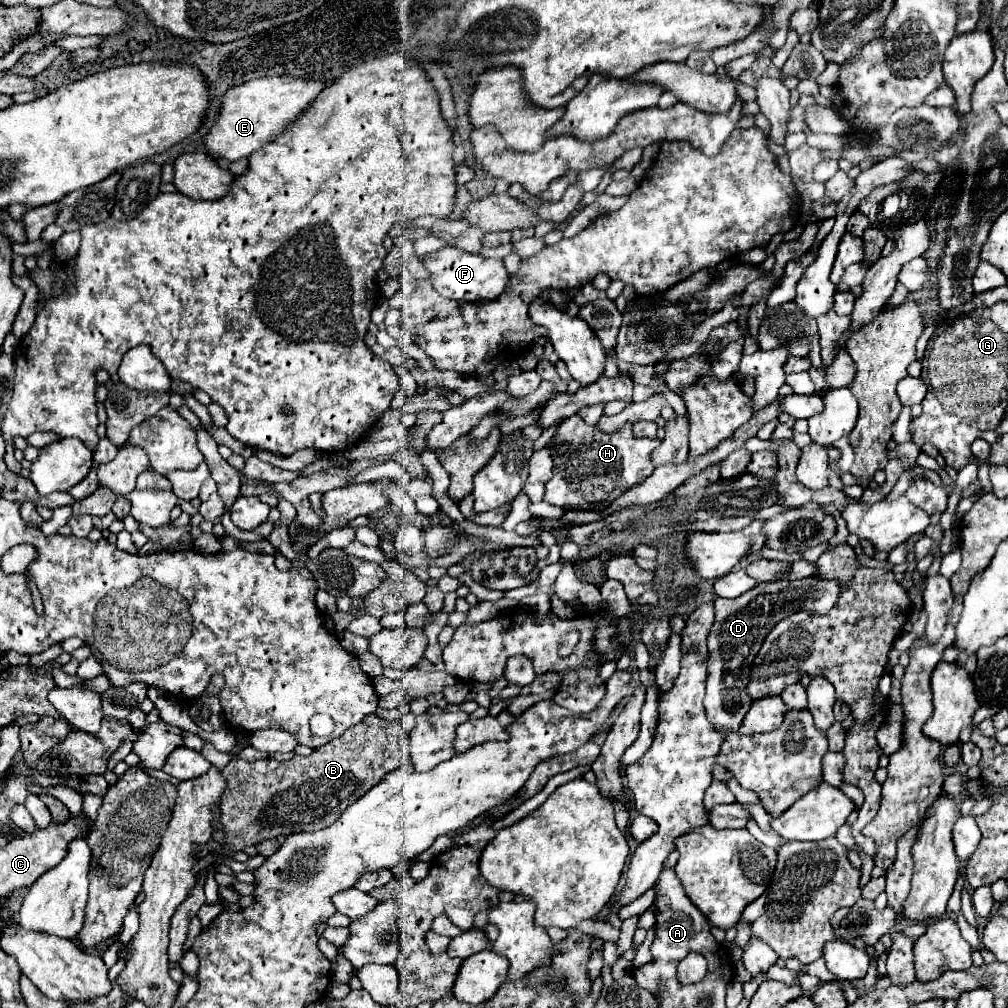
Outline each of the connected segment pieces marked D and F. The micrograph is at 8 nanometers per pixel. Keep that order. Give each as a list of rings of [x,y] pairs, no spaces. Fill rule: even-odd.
[[[815,576],[803,580],[783,580],[783,582],[765,582],[757,584],[757,588],[727,600],[715,598],[715,624],[707,636],[709,644],[709,680],[707,680],[707,696],[705,696],[705,710],[709,712],[709,720],[719,724],[723,732],[737,730],[745,712],[751,706],[751,696],[747,694],[747,684],[751,678],[753,660],[771,632],[771,628],[795,612],[797,608],[809,608],[811,612],[825,614],[833,608],[837,600],[837,582],[821,580]]]
[[[441,248],[437,254],[427,256],[425,266],[431,274],[431,284],[433,288],[453,300],[463,300],[463,302],[475,302],[475,300],[495,300],[505,292],[505,286],[509,282],[509,272],[505,270],[503,262],[497,258],[483,258],[479,254],[465,252],[461,248]]]

